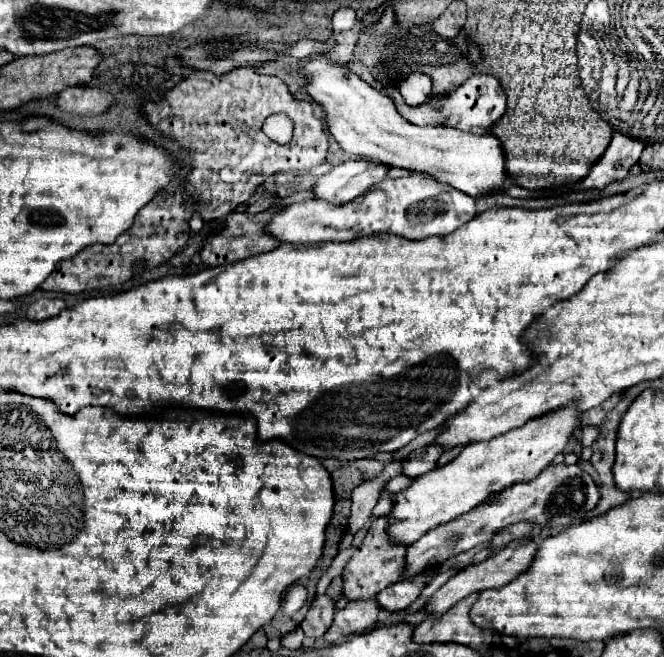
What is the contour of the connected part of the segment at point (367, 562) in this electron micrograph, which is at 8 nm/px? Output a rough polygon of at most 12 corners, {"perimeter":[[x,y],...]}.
{"perimeter":[[375,518],[343,570],[343,594],[371,600],[403,580],[407,546]]}

